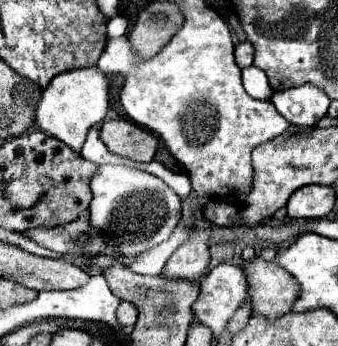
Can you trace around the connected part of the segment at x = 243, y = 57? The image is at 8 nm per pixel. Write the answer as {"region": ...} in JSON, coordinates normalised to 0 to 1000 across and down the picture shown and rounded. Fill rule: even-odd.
{"region":[[[734,118],[710,124],[710,130],[698,130],[698,142],[692,142],[692,165],[698,165],[698,188],[704,188],[710,199],[740,194],[740,188],[746,188],[746,171],[751,171],[751,136],[746,136]]]}

